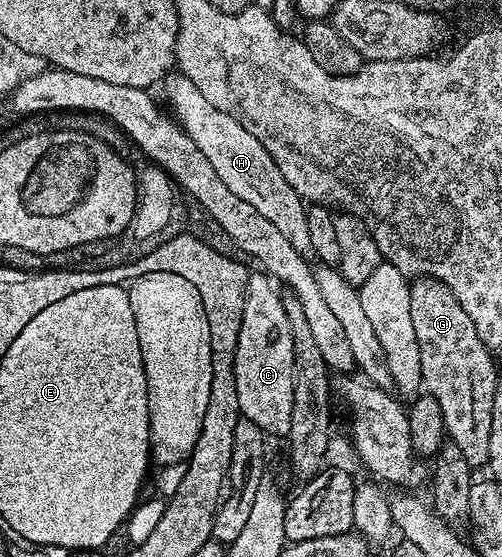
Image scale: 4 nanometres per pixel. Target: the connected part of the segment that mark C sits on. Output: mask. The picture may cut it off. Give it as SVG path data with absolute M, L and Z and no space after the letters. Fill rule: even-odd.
M265 272L251 273L246 285L244 320L240 320L240 336L236 344L234 371L236 372L236 397L240 400L242 417L252 420L252 424L256 424L256 428L260 428L267 436L289 435L292 424L292 388L294 387L292 328L288 328L288 316L284 316L284 304L279 287L275 279Z

